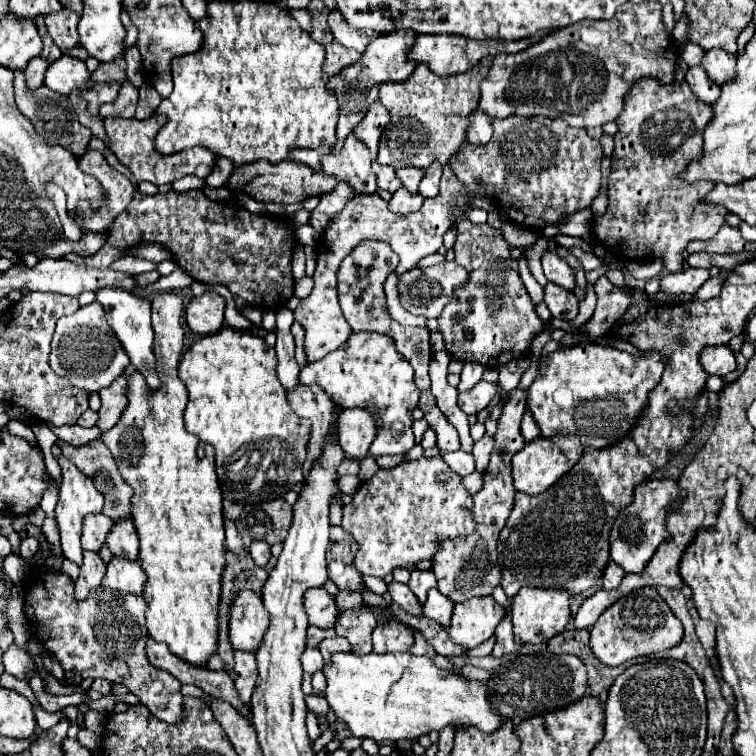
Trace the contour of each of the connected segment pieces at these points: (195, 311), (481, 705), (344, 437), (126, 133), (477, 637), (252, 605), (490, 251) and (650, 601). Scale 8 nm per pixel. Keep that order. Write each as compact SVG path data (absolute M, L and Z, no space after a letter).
M205 292L203 296L191 298L185 308L187 324L197 334L213 334L223 326L225 300L215 292Z
M333 654L333 664L323 670L327 678L325 698L337 718L353 732L375 742L401 738L417 740L431 730L441 732L445 726L473 726L485 734L493 734L505 722L489 698L487 684L465 680L449 670L441 670L431 658L405 654Z
M363 408L343 410L337 418L339 446L351 460L363 460L369 454L369 446L375 438L377 426L373 416Z
M153 114L145 120L135 120L135 118L123 120L123 118L109 116L103 120L105 130L107 130L107 146L117 156L117 160L133 172L137 182L147 180L155 186L165 186L187 174L193 174L193 176L199 176L205 180L211 174L213 164L215 164L215 154L211 154L211 150L195 146L195 148L183 150L181 154L171 154L171 156L161 156L159 152L155 152L153 142L155 142L155 136L161 130L161 126L165 126L165 122L167 122L167 118L161 114Z
M491 596L471 598L465 604L455 604L449 624L449 638L465 650L471 650L489 640L503 618L505 608Z
M251 590L239 592L231 606L229 640L235 650L257 652L263 642L265 630L269 628L269 612L261 598Z
M459 214L455 228L455 262L469 270L469 282L455 292L455 298L439 316L439 332L445 336L445 348L461 362L507 364L517 356L511 348L523 348L523 354L529 352L533 336L543 330L543 320L535 312L519 278L517 260L511 258L511 248L501 238L501 232L487 224L473 224L467 214Z
M641 588L619 602L611 604L591 628L591 650L605 666L619 666L637 656L649 656L655 652L677 646L683 638L683 624L669 610L665 600L655 588Z

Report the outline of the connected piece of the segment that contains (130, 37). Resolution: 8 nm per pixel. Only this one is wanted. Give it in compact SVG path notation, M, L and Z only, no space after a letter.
M123 9L121 12L121 22L126 29L127 36L124 42L125 50L135 46L137 37L138 37L138 29L137 27L131 22L130 16L128 13Z

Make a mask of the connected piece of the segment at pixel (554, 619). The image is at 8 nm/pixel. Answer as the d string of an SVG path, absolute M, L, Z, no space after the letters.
M521 588L513 598L511 622L515 632L515 642L519 644L541 644L557 634L561 634L571 622L569 592L565 590L541 590L541 588Z

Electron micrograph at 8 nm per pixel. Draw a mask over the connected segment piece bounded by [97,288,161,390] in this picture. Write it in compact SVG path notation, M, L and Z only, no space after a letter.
M105 288L97 292L97 300L103 304L105 314L107 314L107 322L111 326L111 330L115 332L115 336L119 338L119 342L123 344L131 366L145 378L149 390L159 390L161 380L155 372L155 354L153 354L153 328L151 328L151 302L147 298L139 298L133 292L127 290L113 290L113 288Z

